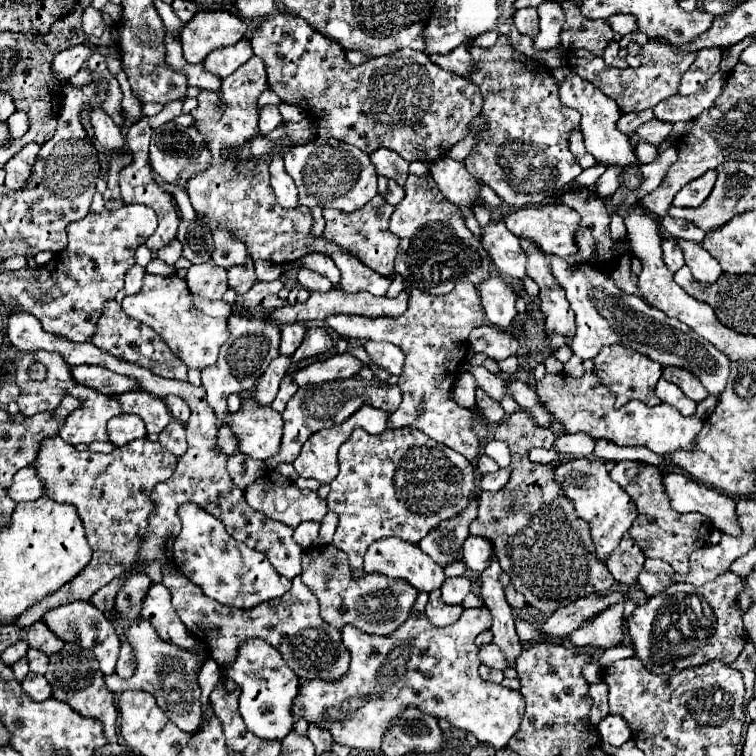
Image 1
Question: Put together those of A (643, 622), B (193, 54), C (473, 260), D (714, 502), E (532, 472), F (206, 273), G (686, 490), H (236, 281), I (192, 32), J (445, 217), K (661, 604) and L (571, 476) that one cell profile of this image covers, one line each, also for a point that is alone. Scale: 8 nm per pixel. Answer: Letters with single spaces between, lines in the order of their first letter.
A K
B I
C J
D G
E
F
H
L

